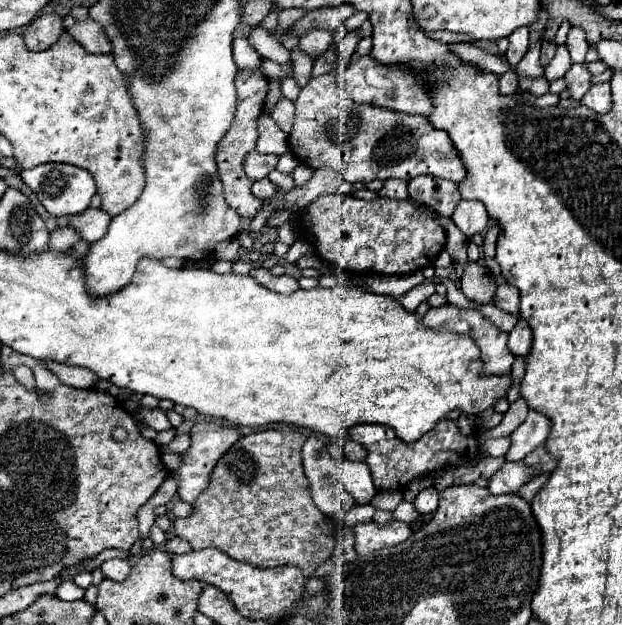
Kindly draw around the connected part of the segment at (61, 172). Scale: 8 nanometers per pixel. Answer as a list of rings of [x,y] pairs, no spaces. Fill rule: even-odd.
[[[47,162],[47,164],[35,166],[35,168],[23,170],[21,178],[37,194],[37,198],[45,206],[45,210],[55,218],[57,216],[73,216],[73,214],[79,214],[79,212],[87,210],[93,194],[97,192],[93,176],[87,170],[83,170],[79,166],[73,166],[73,164]]]

